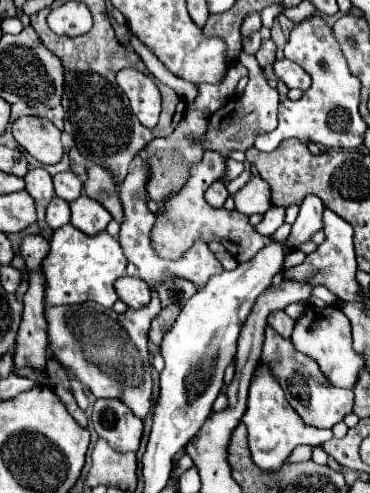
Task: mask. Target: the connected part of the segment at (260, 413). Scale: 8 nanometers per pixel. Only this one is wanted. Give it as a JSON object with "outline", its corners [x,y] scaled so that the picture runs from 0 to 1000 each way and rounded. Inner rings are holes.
{"outline":[[[705,736],[695,744],[695,757],[678,773],[673,822],[668,822],[668,834],[657,842],[657,858],[668,862],[668,874],[673,874],[673,911],[678,911],[684,935],[711,955],[749,955],[770,939],[781,919],[814,899],[868,903],[900,886],[895,870],[846,870],[846,866],[819,858],[819,850],[776,817],[754,773],[738,765],[732,748],[716,736]]]}

